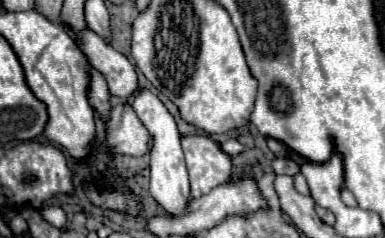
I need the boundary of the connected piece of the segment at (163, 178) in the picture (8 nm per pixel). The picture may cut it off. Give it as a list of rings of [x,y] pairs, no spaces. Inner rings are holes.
[[[141,89],[135,95],[133,109],[151,135],[151,151],[149,151],[149,157],[151,157],[151,163],[149,163],[151,195],[169,213],[183,213],[183,209],[187,209],[187,205],[189,205],[189,177],[187,177],[187,169],[185,169],[185,159],[183,159],[183,151],[181,151],[181,141],[179,141],[181,135],[179,135],[177,123],[171,117],[171,113],[167,111],[167,107],[161,103],[161,99],[147,89]]]

